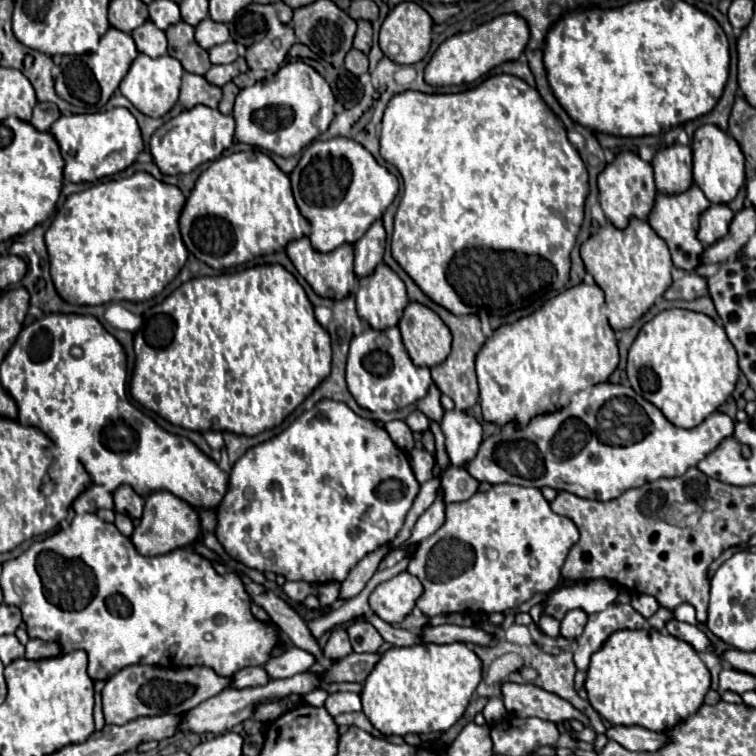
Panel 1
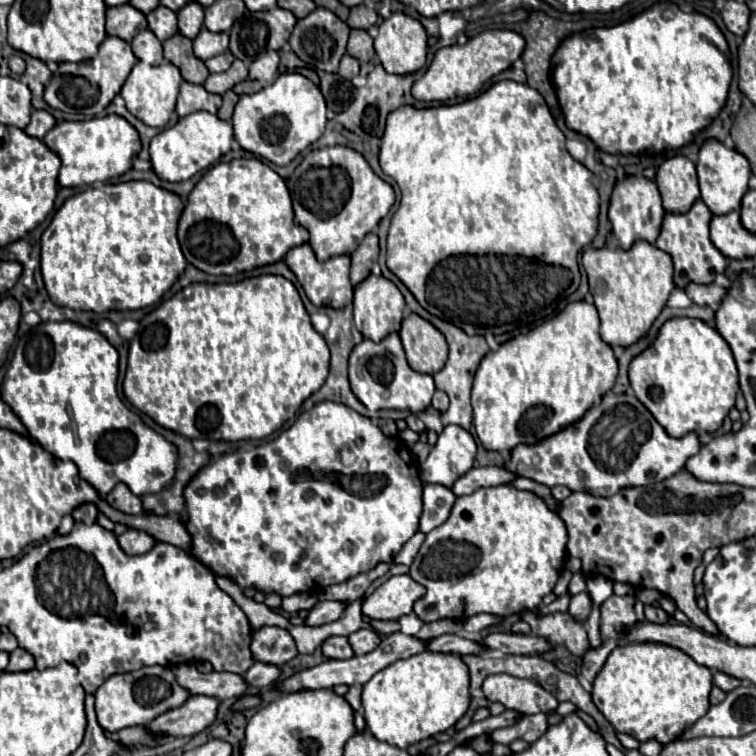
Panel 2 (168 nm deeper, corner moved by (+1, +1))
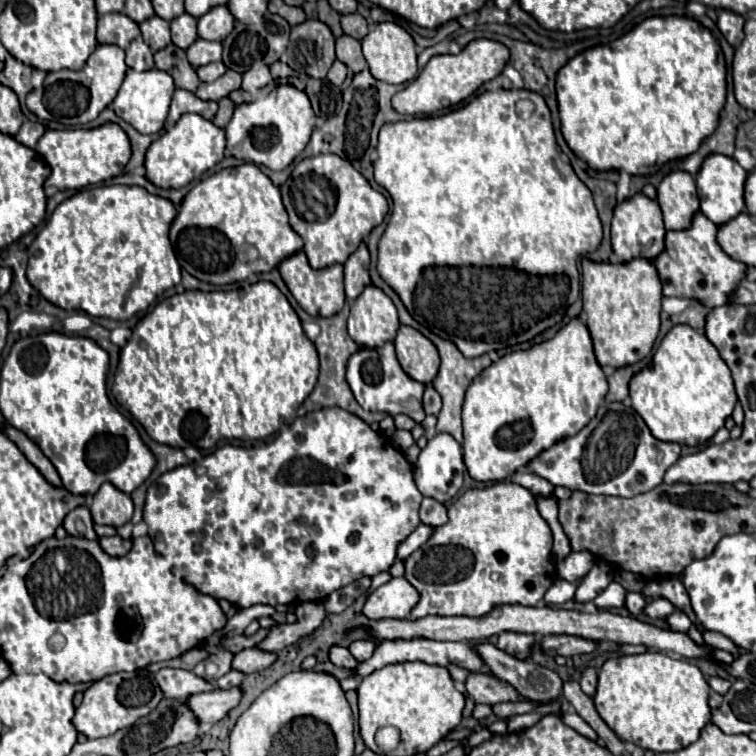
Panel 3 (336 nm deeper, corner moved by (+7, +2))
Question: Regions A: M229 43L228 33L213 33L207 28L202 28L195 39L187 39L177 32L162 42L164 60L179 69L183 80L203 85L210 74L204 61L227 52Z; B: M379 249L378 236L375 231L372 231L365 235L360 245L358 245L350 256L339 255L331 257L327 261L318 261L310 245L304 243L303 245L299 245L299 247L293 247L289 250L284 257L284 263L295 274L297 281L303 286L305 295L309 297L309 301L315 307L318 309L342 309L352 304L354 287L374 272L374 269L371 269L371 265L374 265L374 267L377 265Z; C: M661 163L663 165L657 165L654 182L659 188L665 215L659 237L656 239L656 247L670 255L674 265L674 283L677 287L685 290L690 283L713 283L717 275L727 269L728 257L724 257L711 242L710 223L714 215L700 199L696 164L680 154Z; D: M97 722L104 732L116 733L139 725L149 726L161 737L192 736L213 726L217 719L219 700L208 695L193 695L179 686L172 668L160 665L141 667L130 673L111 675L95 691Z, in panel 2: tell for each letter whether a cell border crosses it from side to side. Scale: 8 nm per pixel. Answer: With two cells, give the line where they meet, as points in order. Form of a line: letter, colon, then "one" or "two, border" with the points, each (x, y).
A: two, border (192, 39), (192, 51), (203, 62)
B: two, border (350, 256), (349, 281), (353, 288)
C: two, border (699, 199), (687, 211), (678, 214), (669, 211), (665, 212)
D: two, border (190, 697), (175, 708), (170, 708), (159, 714), (147, 725)

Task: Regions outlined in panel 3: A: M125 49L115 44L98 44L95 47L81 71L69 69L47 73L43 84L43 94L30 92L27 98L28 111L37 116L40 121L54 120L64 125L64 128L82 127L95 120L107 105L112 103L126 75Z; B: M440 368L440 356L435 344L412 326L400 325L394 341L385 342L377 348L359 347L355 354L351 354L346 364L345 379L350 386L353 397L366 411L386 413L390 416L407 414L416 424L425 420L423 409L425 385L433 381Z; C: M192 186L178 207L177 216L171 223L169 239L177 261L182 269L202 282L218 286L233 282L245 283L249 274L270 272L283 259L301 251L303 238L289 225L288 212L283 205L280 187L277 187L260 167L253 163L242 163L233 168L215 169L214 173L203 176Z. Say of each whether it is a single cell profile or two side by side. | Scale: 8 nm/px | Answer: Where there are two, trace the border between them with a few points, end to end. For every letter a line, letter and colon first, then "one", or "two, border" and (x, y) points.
A: one
B: two, border (394, 341), (396, 359), (400, 367), (424, 385)
C: one

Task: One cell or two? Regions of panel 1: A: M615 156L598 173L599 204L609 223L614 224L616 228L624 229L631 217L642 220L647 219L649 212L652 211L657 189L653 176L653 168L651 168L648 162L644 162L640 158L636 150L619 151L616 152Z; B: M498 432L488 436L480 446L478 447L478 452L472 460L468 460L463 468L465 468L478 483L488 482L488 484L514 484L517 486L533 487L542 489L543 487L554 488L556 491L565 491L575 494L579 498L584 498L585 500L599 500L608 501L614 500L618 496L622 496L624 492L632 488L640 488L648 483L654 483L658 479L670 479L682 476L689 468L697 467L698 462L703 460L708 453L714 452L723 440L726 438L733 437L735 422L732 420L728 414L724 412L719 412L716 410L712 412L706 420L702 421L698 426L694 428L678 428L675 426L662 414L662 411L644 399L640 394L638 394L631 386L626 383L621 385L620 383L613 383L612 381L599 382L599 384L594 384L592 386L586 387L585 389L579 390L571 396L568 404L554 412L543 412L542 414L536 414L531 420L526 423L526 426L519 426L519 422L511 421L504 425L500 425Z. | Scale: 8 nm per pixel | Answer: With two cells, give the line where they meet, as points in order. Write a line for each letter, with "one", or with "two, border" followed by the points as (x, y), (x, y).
A: one
B: one

